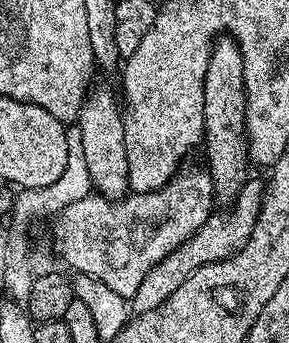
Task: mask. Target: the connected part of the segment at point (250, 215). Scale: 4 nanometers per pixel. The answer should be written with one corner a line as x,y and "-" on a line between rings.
254,180
246,181
240,196
230,207
219,209
211,214
210,219
191,238
184,240
184,244
180,244
180,248
176,248
176,252
164,256
164,260
160,260
160,264
156,264
152,268
152,272
148,272
148,276
144,276
144,284
140,284
140,288
136,288
134,297
129,299
128,305
131,311
135,315
152,312
152,308
164,304
164,300
168,300
168,296
172,296
172,292
176,292
176,288
180,288
180,284
184,284
184,280
188,280
188,276
192,276
192,272
196,272
204,264
219,261
218,250
226,250
222,252
239,250
250,239
250,231
258,222
258,213
262,207
263,197
263,183
260,184

